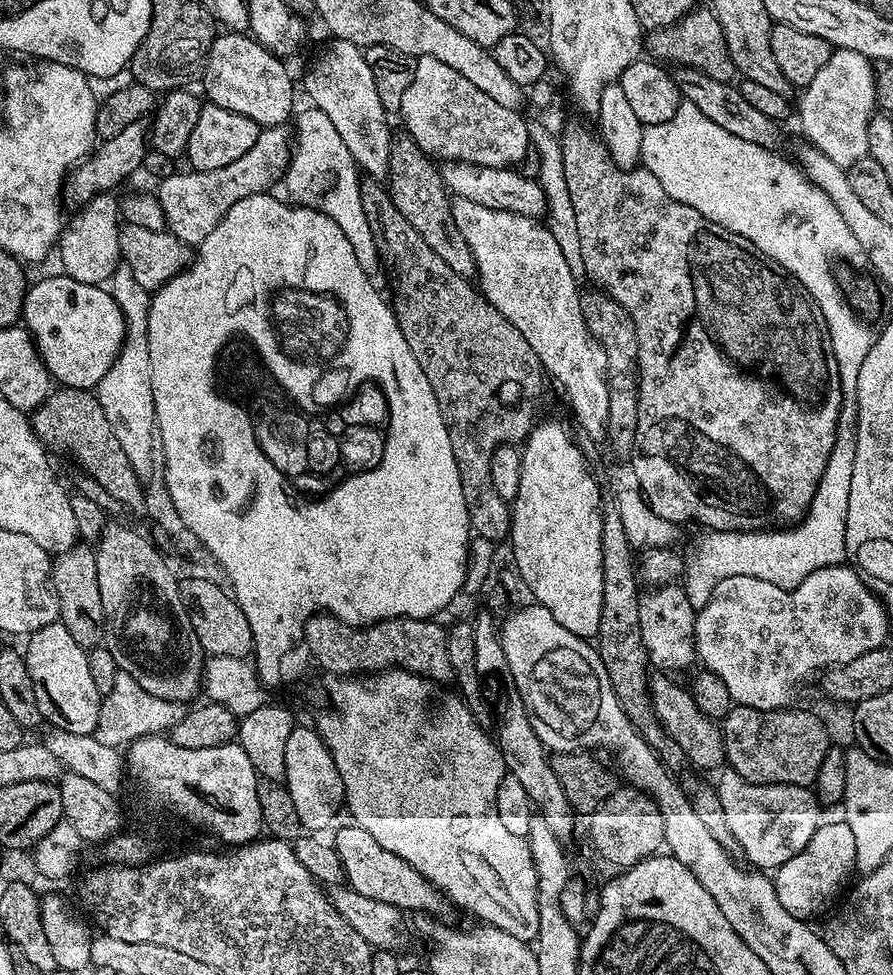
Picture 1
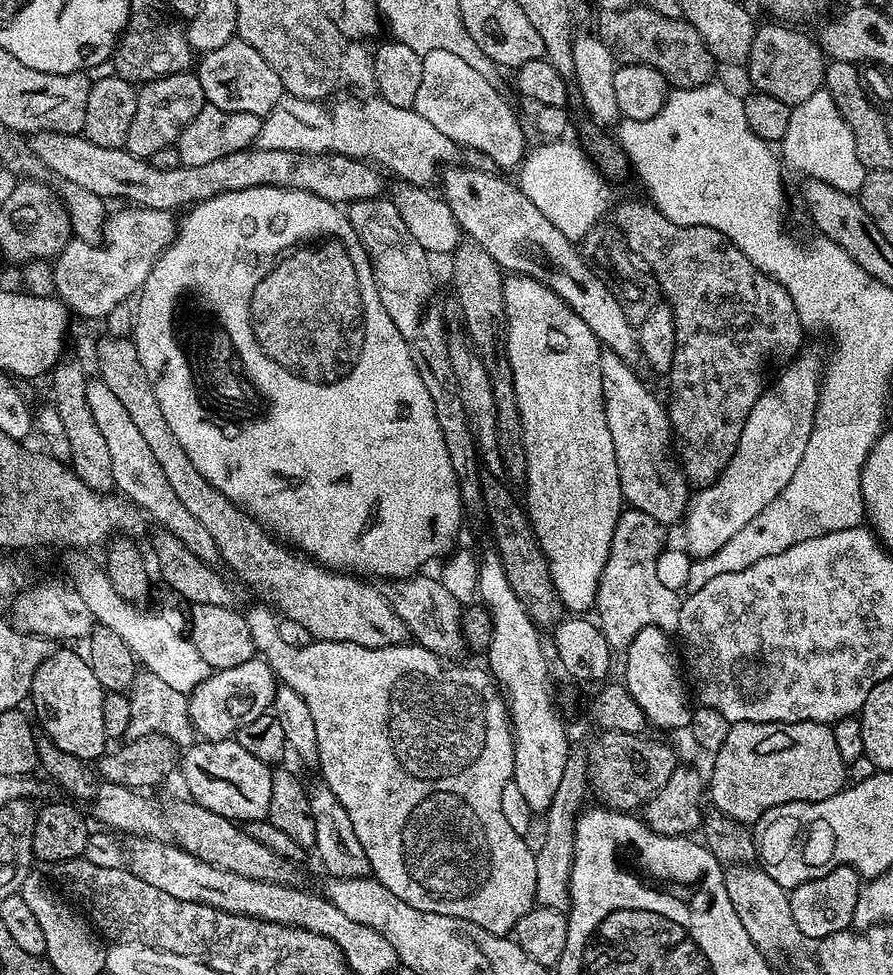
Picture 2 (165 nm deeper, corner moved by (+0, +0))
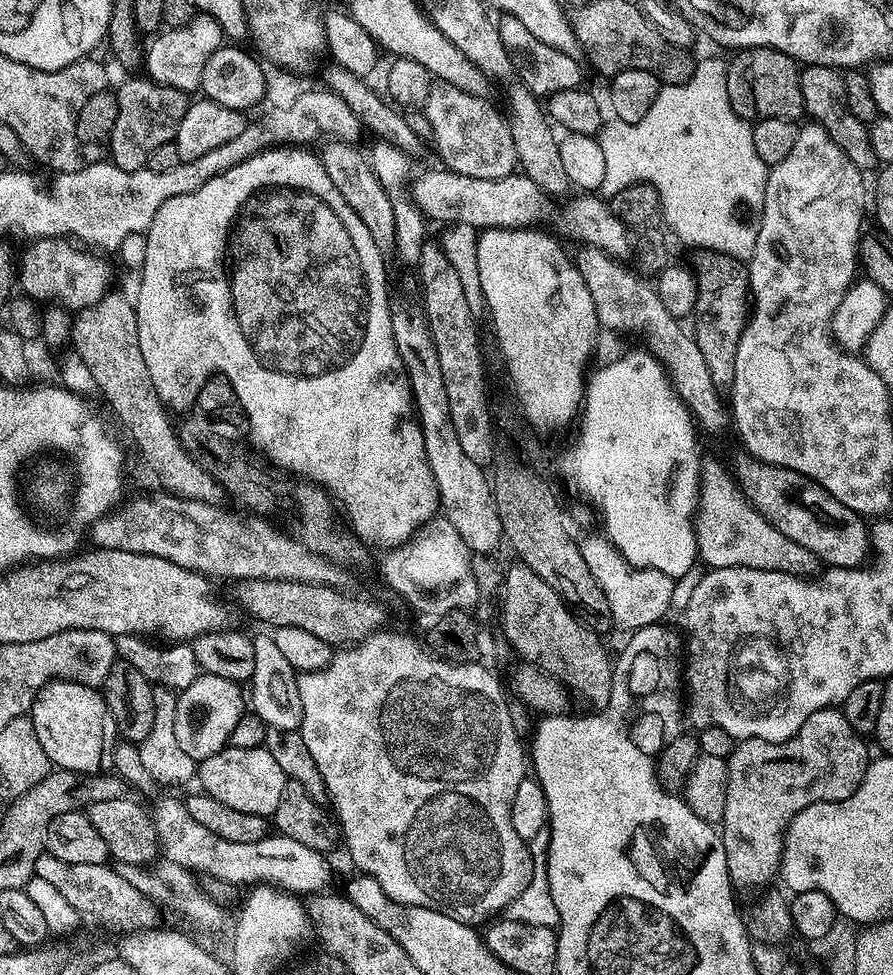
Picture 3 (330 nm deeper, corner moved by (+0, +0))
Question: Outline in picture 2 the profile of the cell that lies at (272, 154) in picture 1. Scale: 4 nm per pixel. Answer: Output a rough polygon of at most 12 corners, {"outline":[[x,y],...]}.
{"outline":[[159,206],[124,209],[106,239],[55,257],[55,295],[107,318],[176,236]]}

